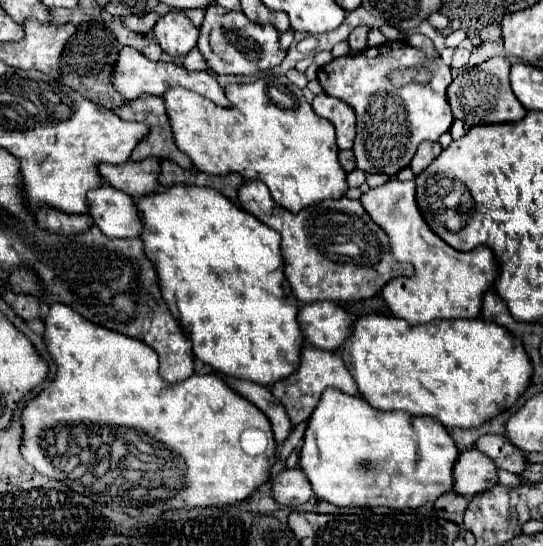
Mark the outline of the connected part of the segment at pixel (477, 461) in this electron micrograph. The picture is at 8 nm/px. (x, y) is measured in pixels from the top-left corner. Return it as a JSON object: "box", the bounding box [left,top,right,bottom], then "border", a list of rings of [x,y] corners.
{"box":[455,449,497,497],"border":[[[477,449],[463,451],[455,463],[455,493],[471,497],[497,485],[495,463]]]}

